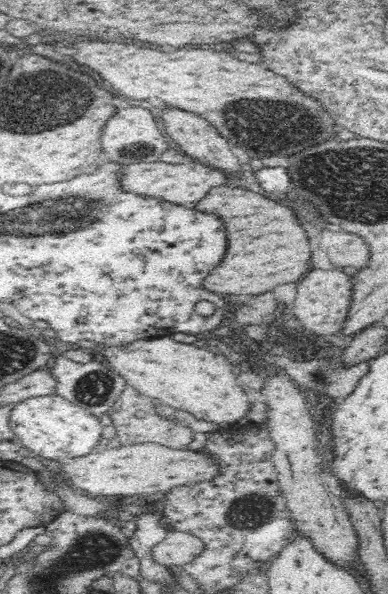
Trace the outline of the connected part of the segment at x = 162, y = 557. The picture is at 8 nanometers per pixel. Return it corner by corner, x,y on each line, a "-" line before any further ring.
173,529
148,552
148,557
154,563
173,570
188,565
201,552
202,541
192,534

